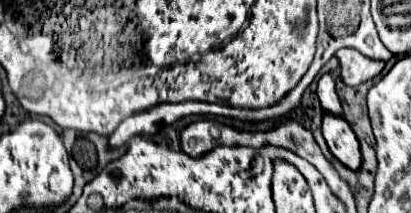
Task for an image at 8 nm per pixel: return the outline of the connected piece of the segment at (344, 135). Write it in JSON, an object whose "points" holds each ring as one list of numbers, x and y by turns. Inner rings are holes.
{"points":[[324,115,322,133,324,133,324,139,326,139,326,143,336,159,340,159,346,167,350,167,354,171,360,169,362,159,360,159,358,139,344,117]]}

